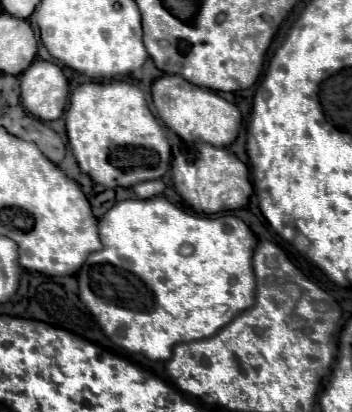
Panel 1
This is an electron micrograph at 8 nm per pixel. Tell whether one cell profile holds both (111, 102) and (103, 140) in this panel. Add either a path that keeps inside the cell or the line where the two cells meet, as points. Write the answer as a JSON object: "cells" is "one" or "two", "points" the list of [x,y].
{"cells":"one","points":[[98,128]]}

